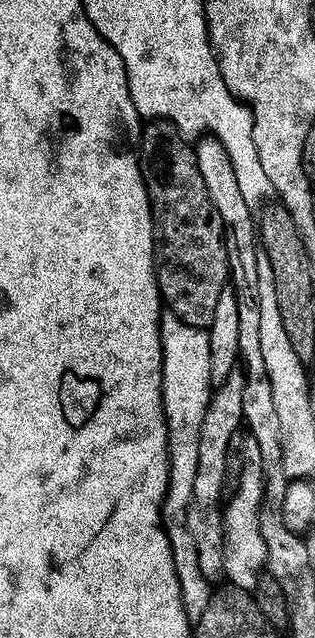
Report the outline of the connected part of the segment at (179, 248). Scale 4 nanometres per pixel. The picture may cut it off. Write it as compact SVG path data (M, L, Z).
M149 122L142 127L140 139L141 177L149 195L149 209L153 212L153 263L157 270L157 288L168 311L187 322L187 326L208 330L211 318L215 318L219 294L223 294L231 280L231 248L227 243L227 229L214 218L213 204L209 200L203 174L199 172L194 145L177 131L177 127L168 122Z

